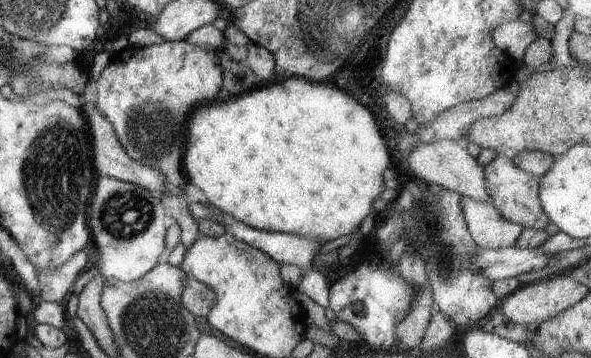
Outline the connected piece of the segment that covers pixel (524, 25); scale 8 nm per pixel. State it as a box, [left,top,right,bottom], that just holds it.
[491,16,537,62]

